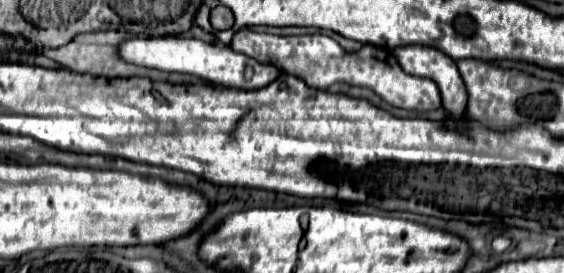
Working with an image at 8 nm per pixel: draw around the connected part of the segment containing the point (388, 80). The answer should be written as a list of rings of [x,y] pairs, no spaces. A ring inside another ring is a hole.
[[[240,29],[238,33],[234,33],[230,49],[256,59],[258,63],[270,63],[288,75],[296,75],[296,77],[304,79],[304,83],[308,87],[328,89],[332,83],[344,81],[350,85],[370,87],[386,103],[390,103],[394,107],[416,109],[416,111],[430,111],[430,109],[440,107],[438,85],[432,79],[408,75],[400,67],[396,57],[388,49],[382,49],[382,47],[364,45],[356,53],[346,53],[334,39],[330,39],[328,35],[322,35],[322,33],[280,37],[280,35],[268,35],[268,33],[256,33],[250,29]]]

